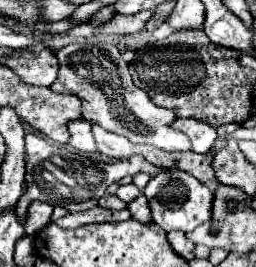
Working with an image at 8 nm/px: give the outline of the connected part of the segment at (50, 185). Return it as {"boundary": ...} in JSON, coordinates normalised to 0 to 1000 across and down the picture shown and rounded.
{"boundary":[[[102,506],[102,678],[109,678],[109,708],[102,730],[78,738],[70,768],[63,768],[63,813],[86,835],[109,768],[148,745],[148,753],[188,753],[195,768],[242,768],[266,790],[336,790],[352,775],[375,775],[383,753],[398,745],[398,730],[414,723],[414,700],[438,685],[461,685],[477,663],[492,655],[531,655],[531,648],[578,648],[586,663],[617,655],[625,640],[648,640],[633,625],[609,625],[594,610],[578,610],[563,588],[500,588],[484,603],[438,603],[438,610],[406,610],[406,603],[359,603],[344,588],[320,581],[273,581],[258,573],[258,551],[156,513],[156,506]]]}

